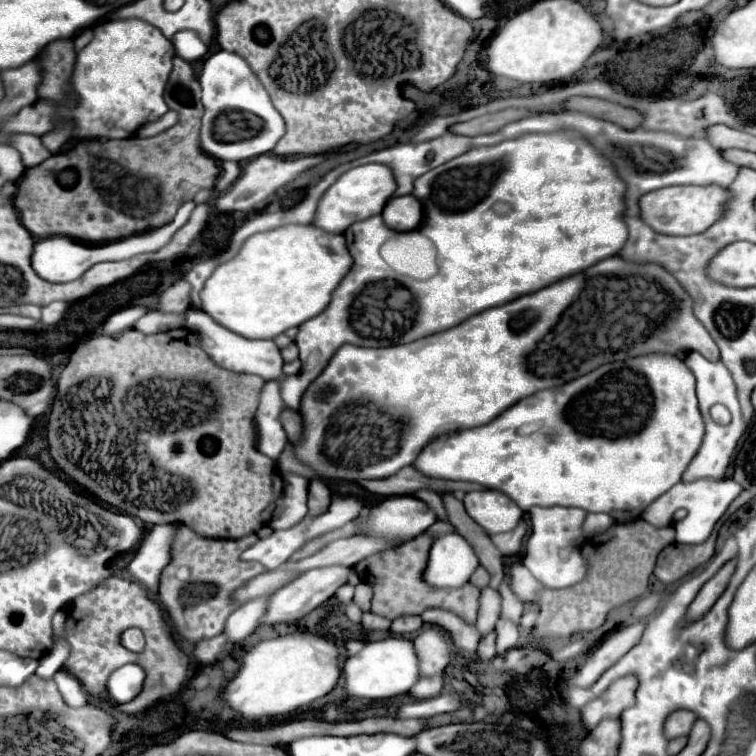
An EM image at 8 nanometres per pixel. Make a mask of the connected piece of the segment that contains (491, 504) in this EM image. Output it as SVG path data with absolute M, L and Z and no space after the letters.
M497 490L469 492L465 496L465 510L489 536L511 532L523 516L523 510L511 498Z

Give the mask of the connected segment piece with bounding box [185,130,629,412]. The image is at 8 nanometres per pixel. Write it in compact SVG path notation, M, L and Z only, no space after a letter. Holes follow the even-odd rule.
M575 130L553 134L525 134L515 140L505 140L497 146L473 148L467 154L461 154L459 158L441 164L435 170L429 170L415 180L413 196L419 202L425 202L425 230L429 228L429 236L433 236L433 244L437 246L439 254L439 272L431 282L413 282L409 278L403 278L383 262L379 248L391 238L393 230L385 226L381 216L373 216L349 226L345 236L347 248L353 256L353 268L333 292L331 304L321 314L301 324L297 346L303 366L299 374L283 374L283 358L273 340L249 340L233 334L225 326L213 322L213 318L209 318L209 314L201 310L187 310L185 328L199 334L203 350L221 368L227 368L231 372L257 374L265 380L279 380L285 404L291 410L299 412L301 394L305 394L309 382L313 382L313 378L321 374L329 358L343 344L373 348L409 344L435 332L449 330L481 310L501 306L523 294L537 292L561 278L583 272L589 266L615 256L629 238L627 224L623 220L623 214L627 210L625 192L627 186L619 178L613 162L603 158L603 154ZM375 318L383 318L381 328L375 326Z

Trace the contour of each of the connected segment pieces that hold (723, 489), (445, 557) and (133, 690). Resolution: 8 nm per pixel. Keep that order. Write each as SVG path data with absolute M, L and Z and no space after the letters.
M695 480L691 484L679 482L647 508L647 522L651 522L653 526L669 526L673 512L677 508L685 508L689 514L674 524L676 543L701 544L709 538L715 522L723 516L723 512L737 498L737 494L739 494L739 486L733 480Z
M439 534L429 550L425 580L433 586L463 586L479 566L473 546L459 534Z
M127 664L115 670L107 680L107 692L117 704L131 702L141 690L145 682L145 670L137 664Z

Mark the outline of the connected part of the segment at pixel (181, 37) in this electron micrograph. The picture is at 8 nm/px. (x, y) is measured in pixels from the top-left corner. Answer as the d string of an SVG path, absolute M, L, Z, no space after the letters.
M193 30L175 34L175 37L172 38L171 42L173 46L175 46L177 56L181 56L181 58L187 60L187 62L199 60L199 58L203 58L203 54L207 52L205 42L203 42L203 40L199 38L199 34L193 32Z

